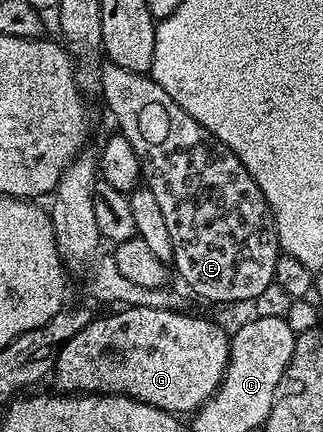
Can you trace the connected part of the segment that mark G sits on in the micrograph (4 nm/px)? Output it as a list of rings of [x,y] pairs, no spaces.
[[[129,307],[116,309],[113,315],[104,315],[93,318],[92,322],[87,323],[82,330],[74,333],[74,337],[70,337],[70,341],[66,341],[66,345],[58,353],[58,361],[56,362],[56,370],[52,372],[51,382],[56,382],[55,390],[60,393],[83,393],[85,395],[125,395],[131,399],[142,401],[146,405],[154,405],[163,411],[171,411],[173,413],[181,413],[180,411],[188,411],[187,413],[195,413],[200,410],[200,406],[216,394],[216,390],[220,387],[220,382],[224,379],[224,372],[228,369],[228,344],[230,342],[229,332],[223,331],[216,323],[211,323],[208,319],[199,319],[196,315],[180,315],[179,310],[173,309],[163,311],[162,309],[154,309],[153,307]]]

